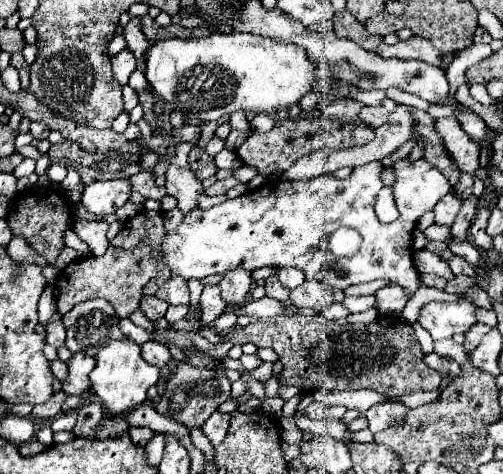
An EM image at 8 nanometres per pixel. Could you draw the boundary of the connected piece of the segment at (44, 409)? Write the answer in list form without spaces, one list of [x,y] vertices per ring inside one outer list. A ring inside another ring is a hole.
[[[58,390],[48,402],[34,406],[32,416],[36,416],[36,418],[54,418],[54,416],[60,414],[60,406],[62,406],[64,400],[66,400],[66,394],[62,390]]]

